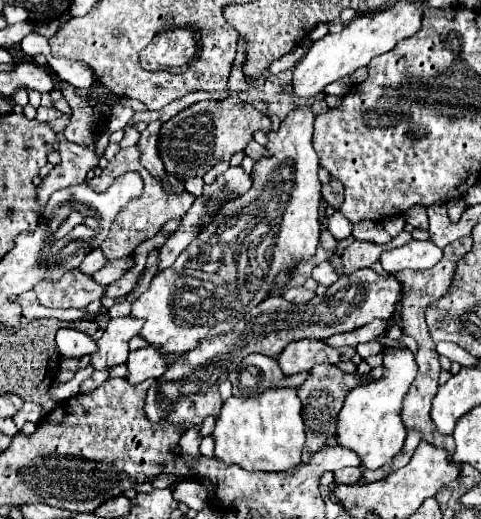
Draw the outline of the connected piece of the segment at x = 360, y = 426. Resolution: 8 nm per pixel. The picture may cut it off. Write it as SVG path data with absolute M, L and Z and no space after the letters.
M383 348L383 376L371 384L353 388L339 412L337 438L345 448L355 450L361 456L361 464L367 468L381 468L401 450L407 428L401 420L403 400L409 394L413 380L417 378L417 362L407 348Z

